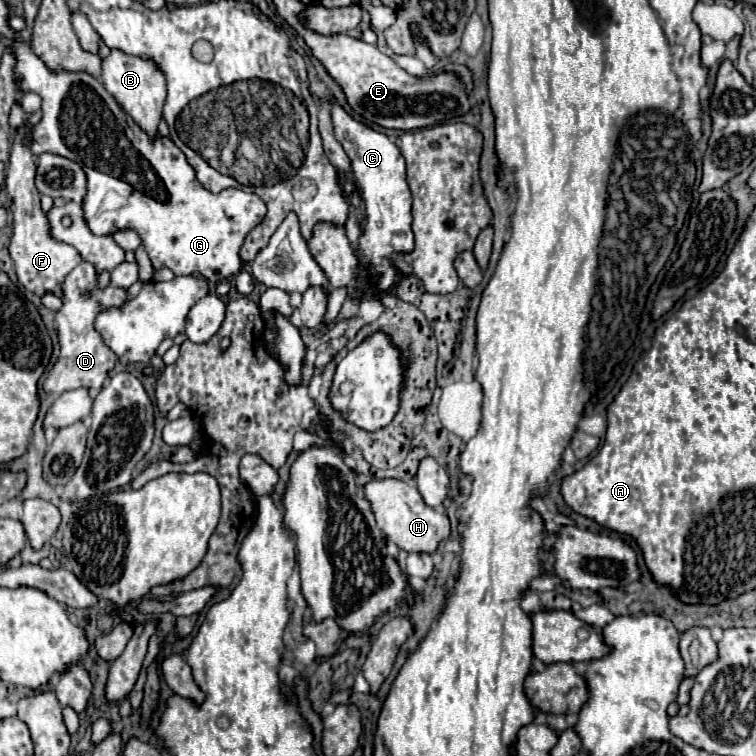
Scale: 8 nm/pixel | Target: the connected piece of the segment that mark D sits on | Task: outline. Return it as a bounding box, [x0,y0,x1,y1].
[44,262,128,394]

